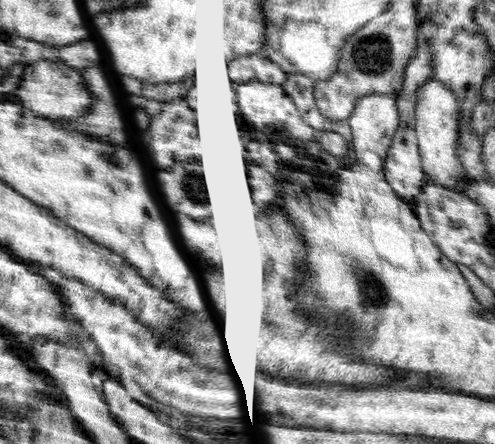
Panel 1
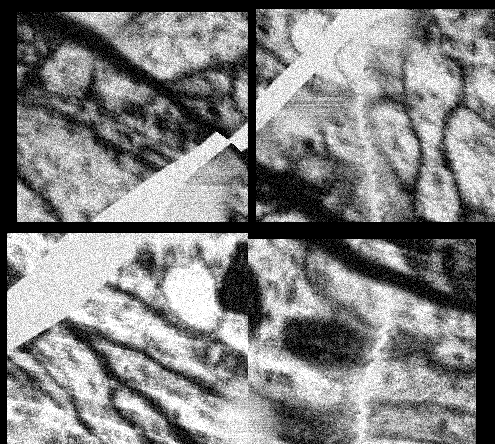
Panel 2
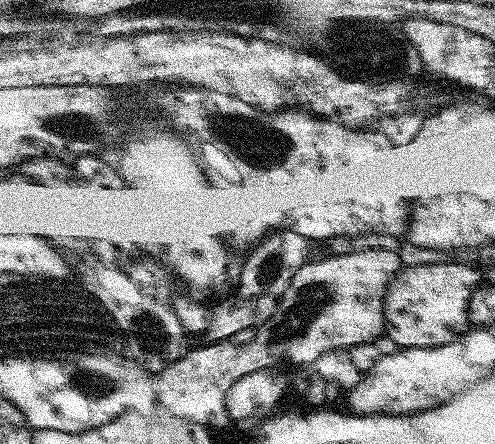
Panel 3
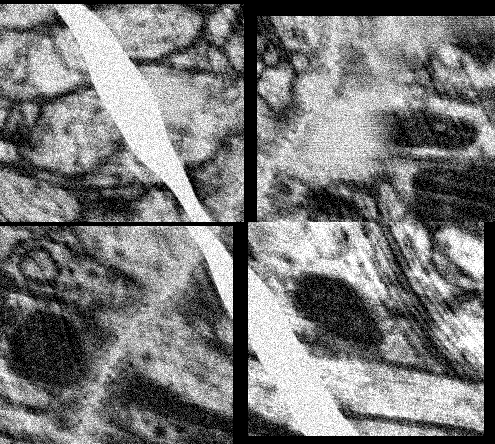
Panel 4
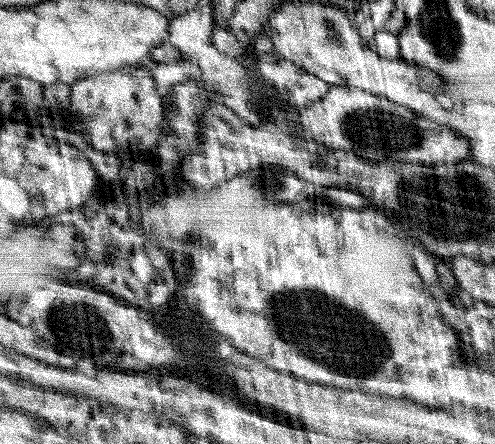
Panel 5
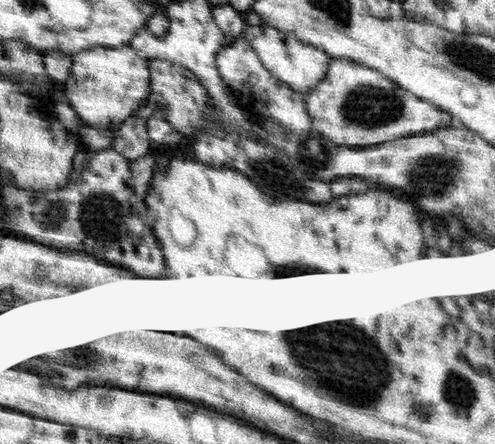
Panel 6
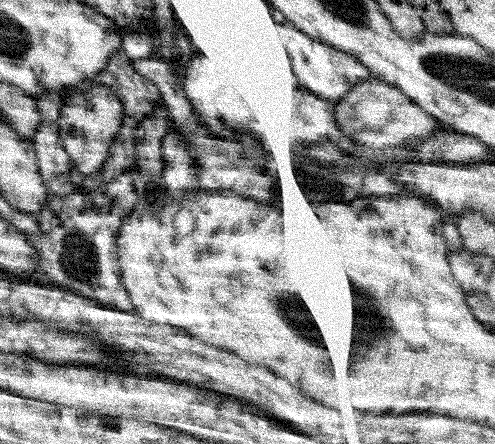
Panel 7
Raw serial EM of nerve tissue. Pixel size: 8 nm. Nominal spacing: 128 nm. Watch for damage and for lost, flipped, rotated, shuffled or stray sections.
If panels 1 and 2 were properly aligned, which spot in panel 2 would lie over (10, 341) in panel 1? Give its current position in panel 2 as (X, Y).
(32, 368)

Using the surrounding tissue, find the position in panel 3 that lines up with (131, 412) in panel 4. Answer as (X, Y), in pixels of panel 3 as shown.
(247, 5)

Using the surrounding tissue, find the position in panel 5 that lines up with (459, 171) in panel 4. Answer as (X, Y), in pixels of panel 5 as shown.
(437, 174)

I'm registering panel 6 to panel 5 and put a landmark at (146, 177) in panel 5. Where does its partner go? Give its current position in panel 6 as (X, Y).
(137, 144)

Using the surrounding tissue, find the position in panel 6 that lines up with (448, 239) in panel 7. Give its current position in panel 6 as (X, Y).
(431, 228)

